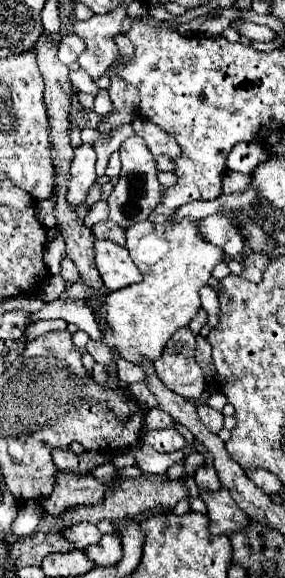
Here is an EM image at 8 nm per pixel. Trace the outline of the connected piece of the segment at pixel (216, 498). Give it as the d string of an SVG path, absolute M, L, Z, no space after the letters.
M201 489L199 497L207 505L209 531L213 535L229 535L233 533L233 529L241 529L241 525L245 525L247 515L239 509L239 505L233 501L227 489L219 491Z

